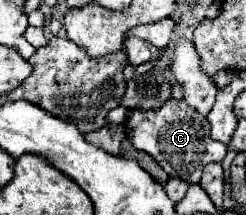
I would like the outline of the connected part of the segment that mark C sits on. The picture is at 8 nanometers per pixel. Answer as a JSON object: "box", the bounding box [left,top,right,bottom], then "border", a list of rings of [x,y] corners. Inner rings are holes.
{"box":[126,98,226,184],"border":[[[170,98],[158,110],[130,110],[126,118],[126,134],[136,150],[148,152],[168,176],[178,176],[196,184],[202,170],[210,162],[220,162],[226,156],[226,146],[210,138],[208,120],[194,108],[186,106],[184,100]]]}

